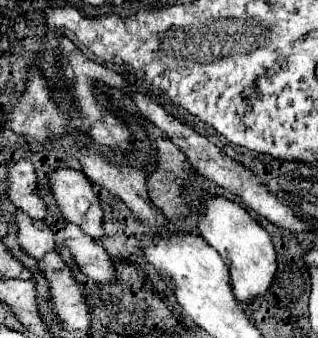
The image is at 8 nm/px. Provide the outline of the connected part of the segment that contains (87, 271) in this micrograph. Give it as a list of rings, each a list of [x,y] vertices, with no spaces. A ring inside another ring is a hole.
[[[67,224],[65,228],[65,246],[77,260],[77,266],[81,272],[95,280],[95,282],[113,282],[115,280],[115,268],[111,256],[105,252],[101,244],[97,244],[93,238],[89,238],[85,232],[79,230],[75,224]]]

